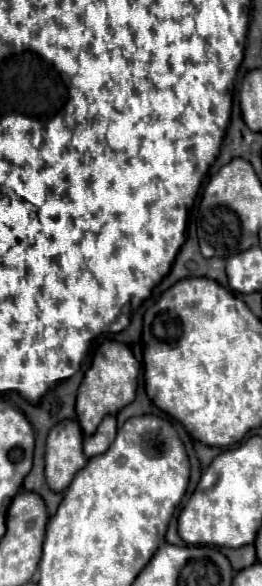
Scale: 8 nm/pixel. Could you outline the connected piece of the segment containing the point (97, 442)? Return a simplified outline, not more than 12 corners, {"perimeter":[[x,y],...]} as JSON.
{"perimeter":[[104,417],[98,431],[84,437],[86,457],[106,453],[116,437],[116,417]]}

